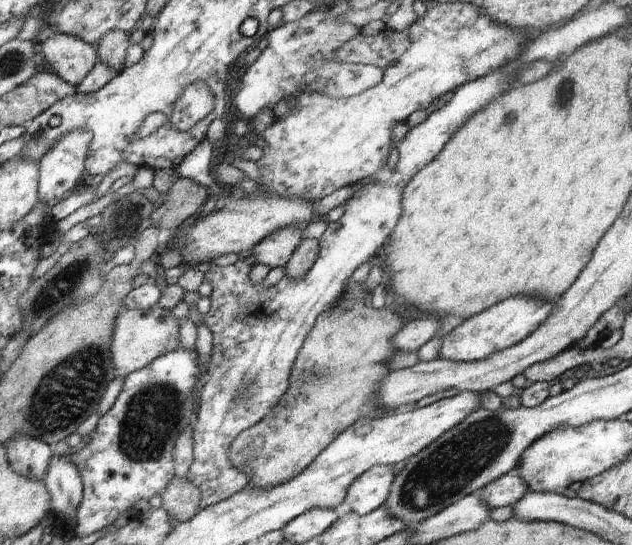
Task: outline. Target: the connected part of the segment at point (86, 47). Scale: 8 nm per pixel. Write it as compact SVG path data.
M53 30L41 34L37 40L45 37L45 34L49 34L50 39L42 43L44 57L54 67L53 71L62 75L62 79L66 79L67 82L74 83L75 86L79 86L101 61L96 46L86 43L75 35Z

